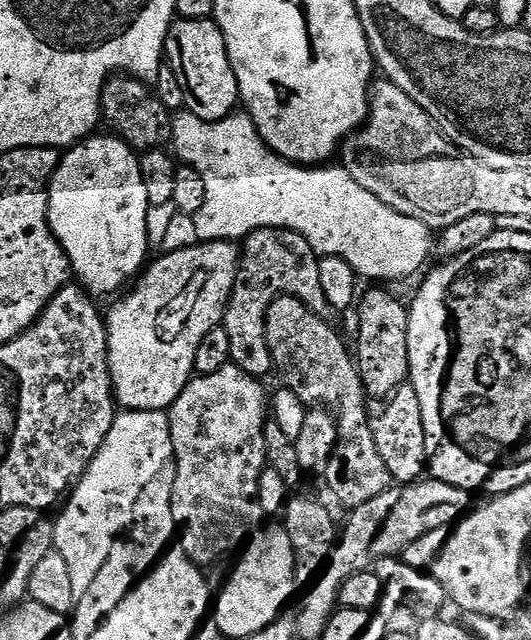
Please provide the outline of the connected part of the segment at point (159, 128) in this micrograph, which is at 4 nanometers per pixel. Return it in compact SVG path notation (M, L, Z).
M111 76L103 85L103 95L99 98L102 121L108 122L115 129L112 131L136 152L166 147L175 132L172 111L161 104L158 93L147 86L150 85L146 81L134 76Z

